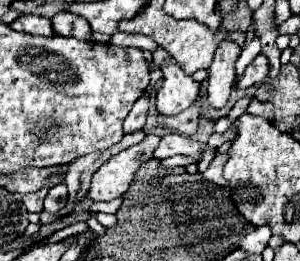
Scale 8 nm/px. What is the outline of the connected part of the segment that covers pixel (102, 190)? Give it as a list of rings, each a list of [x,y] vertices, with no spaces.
[[[149,133],[139,145],[133,145],[123,153],[111,157],[93,173],[87,197],[93,201],[111,201],[121,197],[131,185],[137,167],[153,157],[153,147],[157,145],[159,137]]]

